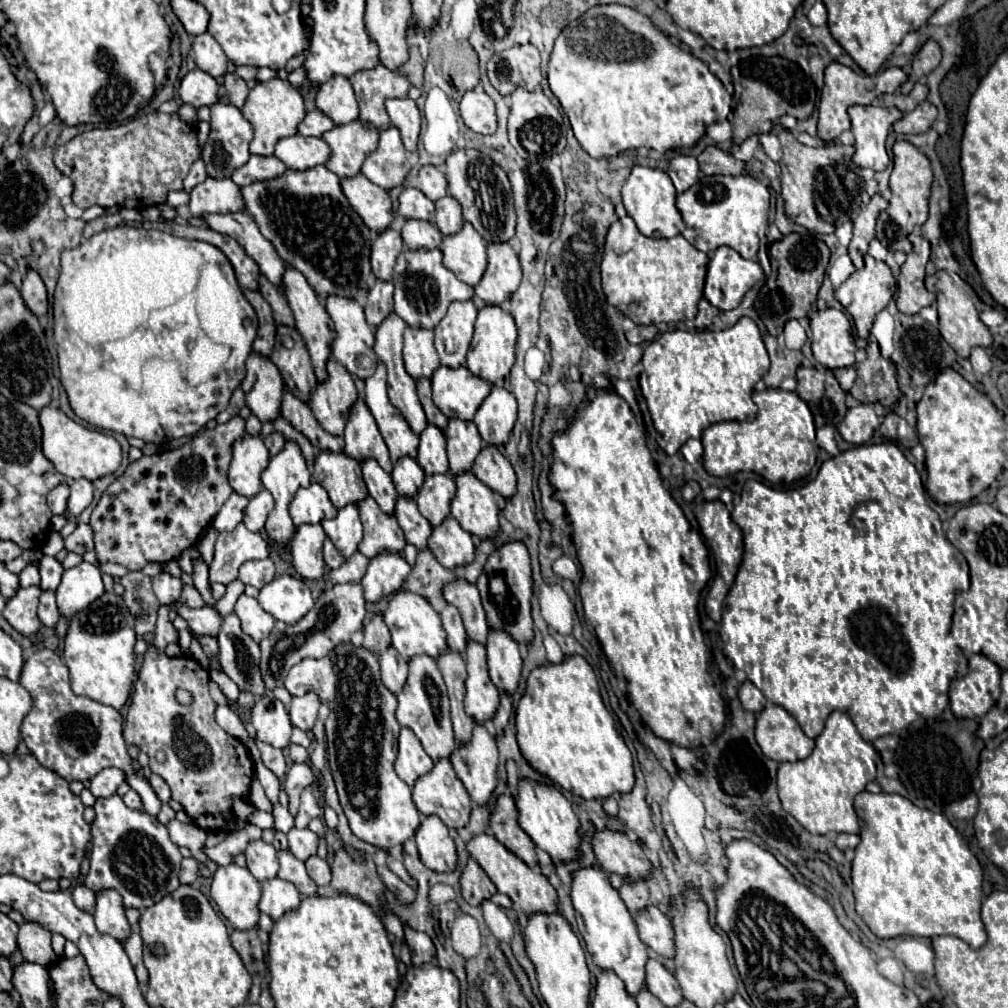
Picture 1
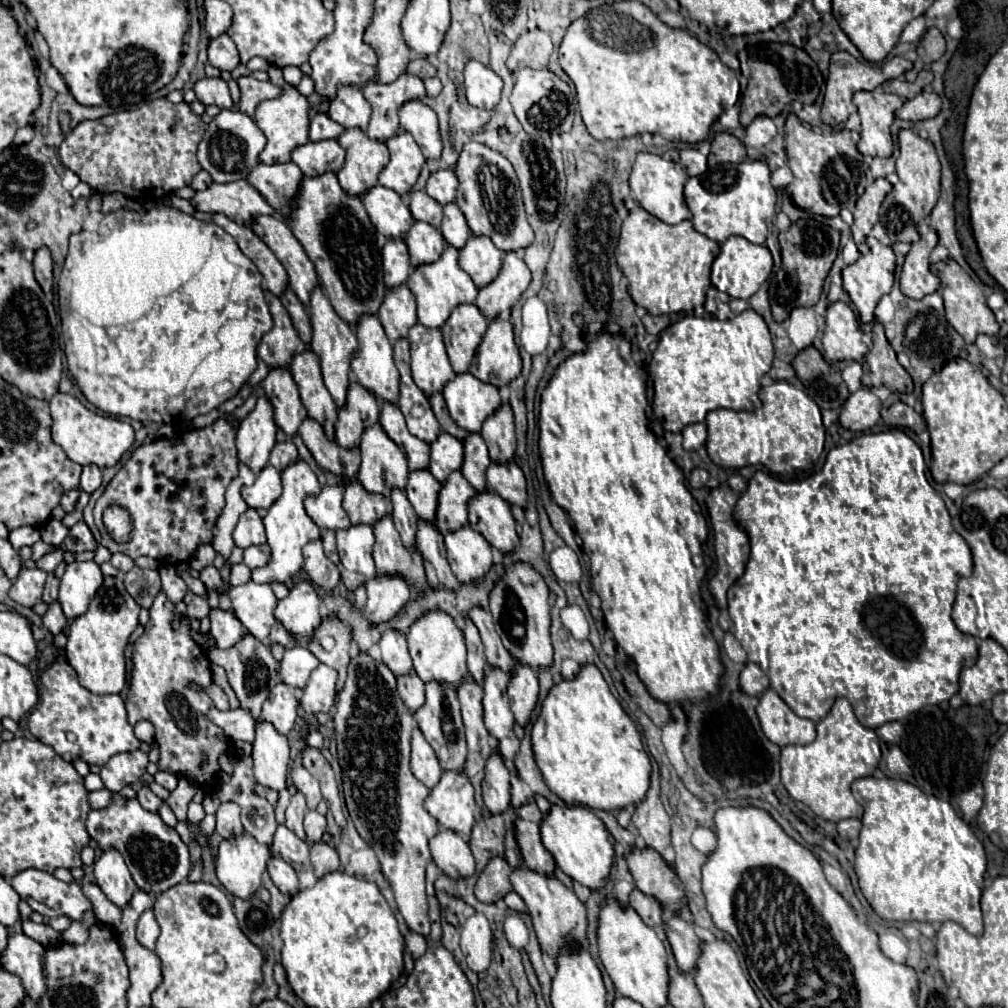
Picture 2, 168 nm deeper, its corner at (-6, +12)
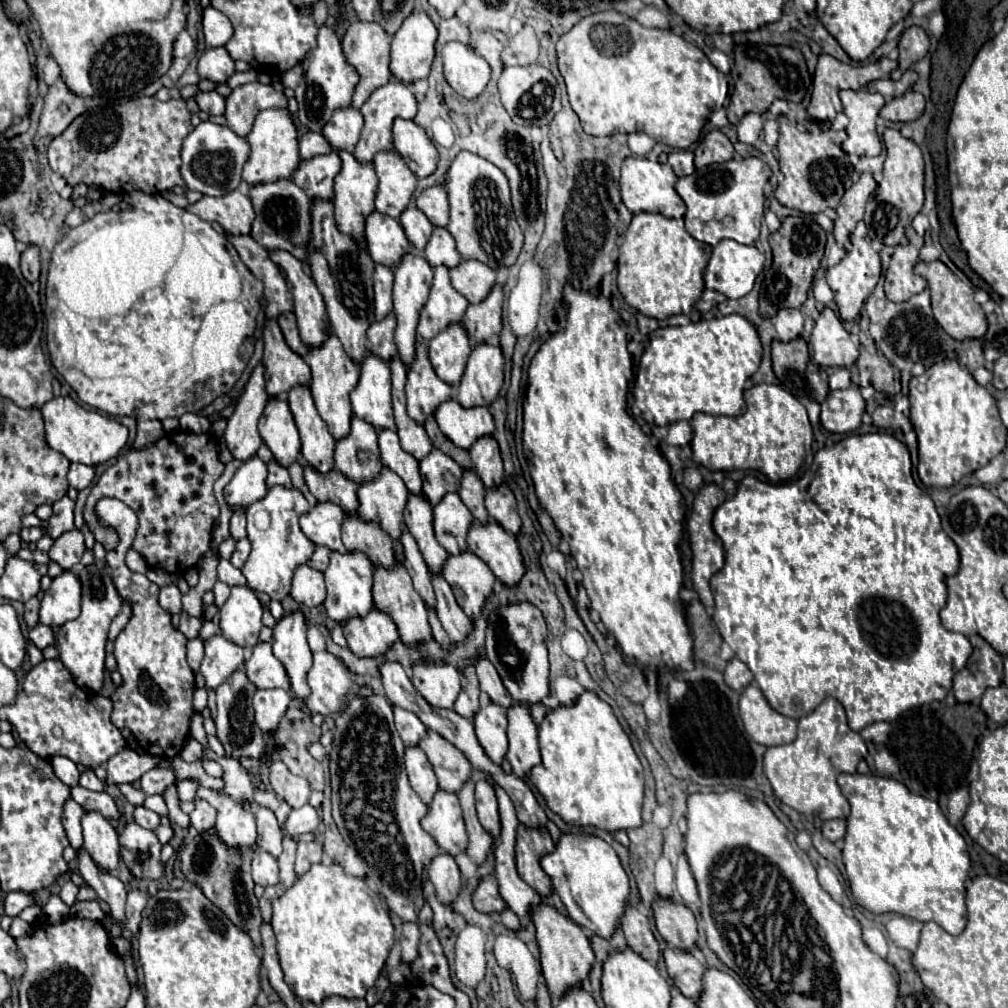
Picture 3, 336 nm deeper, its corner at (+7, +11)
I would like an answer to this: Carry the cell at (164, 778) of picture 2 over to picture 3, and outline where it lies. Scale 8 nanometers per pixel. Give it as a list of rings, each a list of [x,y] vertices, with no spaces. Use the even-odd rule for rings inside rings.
[[[155,767],[141,777],[141,789],[147,795],[163,793],[171,783],[175,783],[175,775],[171,769],[165,769],[165,767]]]

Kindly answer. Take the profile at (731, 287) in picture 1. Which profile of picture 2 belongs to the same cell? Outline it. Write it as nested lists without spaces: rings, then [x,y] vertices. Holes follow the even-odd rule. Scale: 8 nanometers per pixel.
[[[730,236],[720,244],[720,254],[712,264],[712,284],[732,298],[750,298],[772,272],[772,256],[766,246],[756,246],[742,236]]]

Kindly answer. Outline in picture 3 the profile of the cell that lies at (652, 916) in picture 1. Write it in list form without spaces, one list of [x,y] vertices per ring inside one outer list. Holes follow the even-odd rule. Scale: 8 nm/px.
[[[671,947],[665,949],[663,957],[677,989],[685,997],[697,1001],[697,995],[701,995],[701,975],[705,973],[703,965],[689,951],[679,951]]]

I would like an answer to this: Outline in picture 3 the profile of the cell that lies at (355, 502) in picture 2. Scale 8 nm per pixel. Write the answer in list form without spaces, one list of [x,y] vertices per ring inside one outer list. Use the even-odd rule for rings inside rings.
[[[347,517],[343,521],[343,545],[347,551],[361,551],[363,555],[369,555],[371,563],[385,563],[385,567],[393,567],[395,563],[393,543],[377,523]]]

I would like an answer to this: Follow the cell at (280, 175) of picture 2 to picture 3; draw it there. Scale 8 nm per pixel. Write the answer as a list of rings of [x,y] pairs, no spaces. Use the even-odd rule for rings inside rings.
[[[279,179],[275,183],[263,183],[251,187],[251,203],[255,209],[255,221],[251,237],[269,251],[281,249],[297,257],[307,265],[307,245],[311,241],[311,199],[293,181]]]

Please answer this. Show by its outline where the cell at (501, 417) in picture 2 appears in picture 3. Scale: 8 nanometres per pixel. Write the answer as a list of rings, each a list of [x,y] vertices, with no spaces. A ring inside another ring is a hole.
[[[481,437],[469,449],[475,473],[487,489],[499,487],[503,483],[503,461],[499,455],[499,445],[493,437]]]

